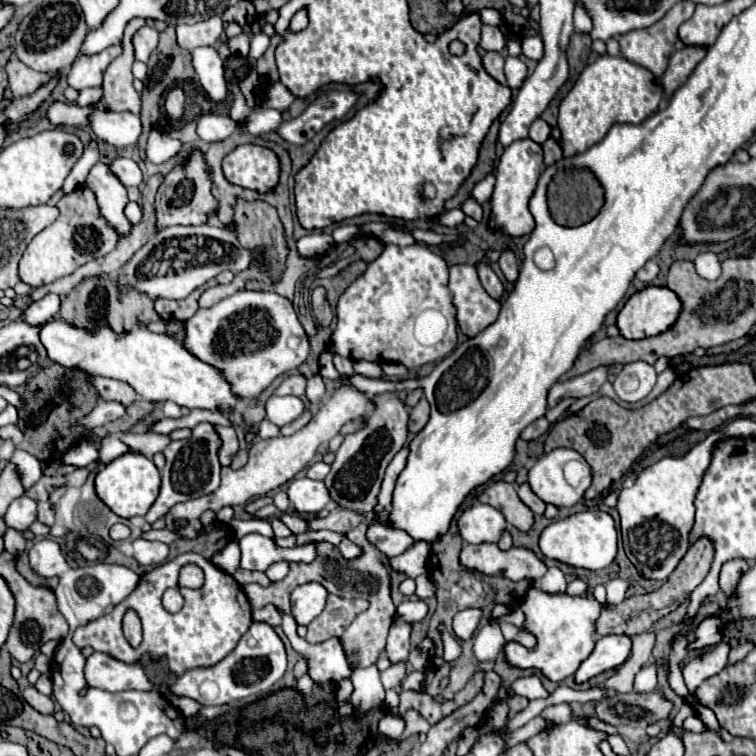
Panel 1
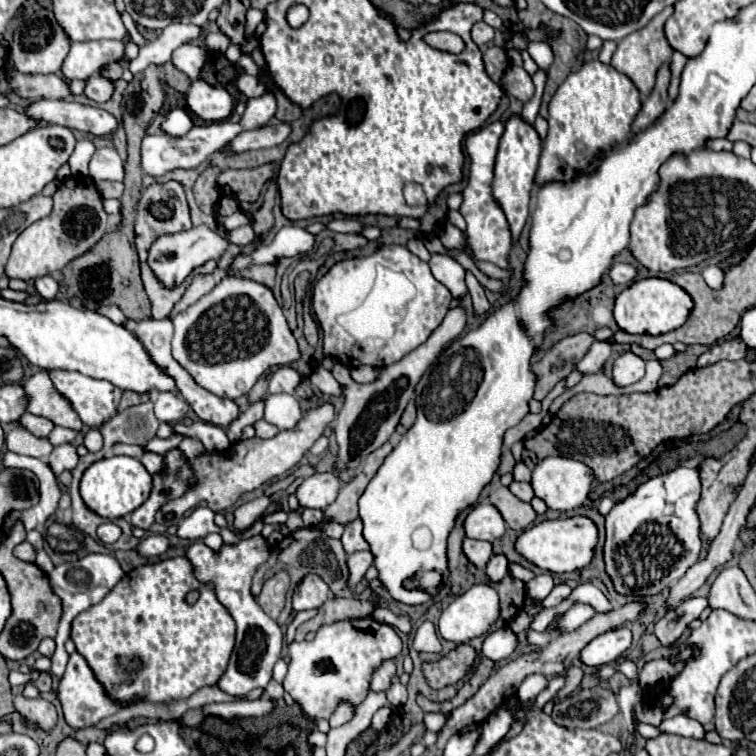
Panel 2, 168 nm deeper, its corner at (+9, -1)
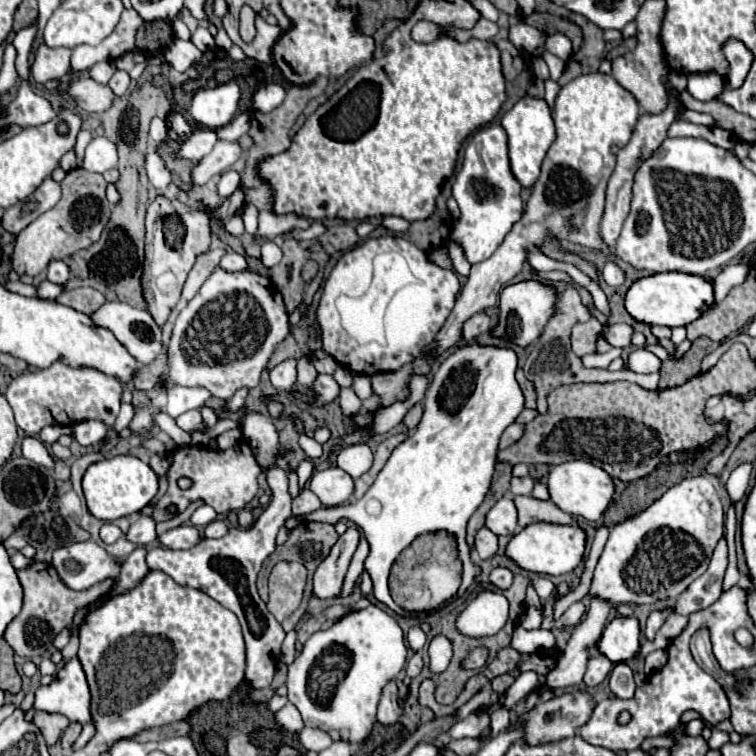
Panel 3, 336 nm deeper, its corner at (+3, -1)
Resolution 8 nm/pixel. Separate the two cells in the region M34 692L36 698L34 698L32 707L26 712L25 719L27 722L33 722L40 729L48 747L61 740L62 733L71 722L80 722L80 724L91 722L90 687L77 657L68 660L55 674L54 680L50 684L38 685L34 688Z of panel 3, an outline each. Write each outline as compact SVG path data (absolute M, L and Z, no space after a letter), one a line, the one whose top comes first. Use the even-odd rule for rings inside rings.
M77 657L68 660L47 686L34 688L36 698L26 712L25 719L32 722L36 711L63 714L71 722L91 722L90 687Z
M36 711L32 722L42 732L42 737L48 747L60 741L65 728L71 724L71 720L68 720L63 714L41 711Z

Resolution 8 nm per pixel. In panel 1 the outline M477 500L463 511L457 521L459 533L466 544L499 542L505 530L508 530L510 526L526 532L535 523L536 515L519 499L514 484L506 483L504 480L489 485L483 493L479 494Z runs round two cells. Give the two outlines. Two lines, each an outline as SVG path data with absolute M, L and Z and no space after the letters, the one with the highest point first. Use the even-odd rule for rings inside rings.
M504 480L489 485L479 494L477 500L501 511L508 526L513 526L521 532L529 531L535 523L536 515L519 499L514 484Z
M475 502L471 507L463 511L458 518L457 525L464 543L478 545L480 543L499 542L505 530L509 529L505 516L501 511L491 505Z

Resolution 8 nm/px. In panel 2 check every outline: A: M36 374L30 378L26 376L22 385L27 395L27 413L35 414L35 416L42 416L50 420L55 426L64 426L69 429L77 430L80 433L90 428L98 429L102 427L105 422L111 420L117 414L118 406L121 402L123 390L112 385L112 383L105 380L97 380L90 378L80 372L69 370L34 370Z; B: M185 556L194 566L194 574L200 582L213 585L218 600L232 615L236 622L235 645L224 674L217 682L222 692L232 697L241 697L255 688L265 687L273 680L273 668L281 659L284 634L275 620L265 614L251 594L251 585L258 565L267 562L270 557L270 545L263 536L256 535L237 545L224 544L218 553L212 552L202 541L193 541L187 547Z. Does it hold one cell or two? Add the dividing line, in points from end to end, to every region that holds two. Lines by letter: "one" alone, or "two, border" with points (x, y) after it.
A: two, border (50, 371), (48, 376), (55, 389), (67, 399), (86, 428)
B: one

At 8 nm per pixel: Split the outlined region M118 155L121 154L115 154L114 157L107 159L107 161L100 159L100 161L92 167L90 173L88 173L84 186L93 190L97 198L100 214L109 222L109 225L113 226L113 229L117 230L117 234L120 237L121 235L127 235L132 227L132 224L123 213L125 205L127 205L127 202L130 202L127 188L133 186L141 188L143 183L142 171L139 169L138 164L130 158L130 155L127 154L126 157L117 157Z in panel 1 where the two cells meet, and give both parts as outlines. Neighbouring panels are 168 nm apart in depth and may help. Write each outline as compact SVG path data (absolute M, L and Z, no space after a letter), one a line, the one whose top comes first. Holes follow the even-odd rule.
M115 154L106 161L110 173L113 173L113 176L117 177L117 180L121 181L125 188L133 186L141 188L143 185L142 171L138 164L130 158L129 154L126 157L117 157L118 155L121 154Z
M100 159L88 173L84 186L93 190L97 198L97 205L102 217L117 230L117 234L127 235L132 224L128 221L123 211L125 205L130 202L127 188L110 173L106 161Z

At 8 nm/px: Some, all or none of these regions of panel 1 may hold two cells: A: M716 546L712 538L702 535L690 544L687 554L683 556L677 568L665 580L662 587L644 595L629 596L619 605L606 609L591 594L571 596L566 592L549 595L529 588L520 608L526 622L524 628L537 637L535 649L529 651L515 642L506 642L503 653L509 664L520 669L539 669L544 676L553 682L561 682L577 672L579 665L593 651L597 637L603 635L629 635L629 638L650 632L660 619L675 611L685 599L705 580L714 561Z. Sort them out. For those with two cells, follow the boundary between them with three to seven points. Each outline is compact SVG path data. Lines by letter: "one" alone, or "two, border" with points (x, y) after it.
A: two, border (603, 607), (594, 622), (596, 638)

